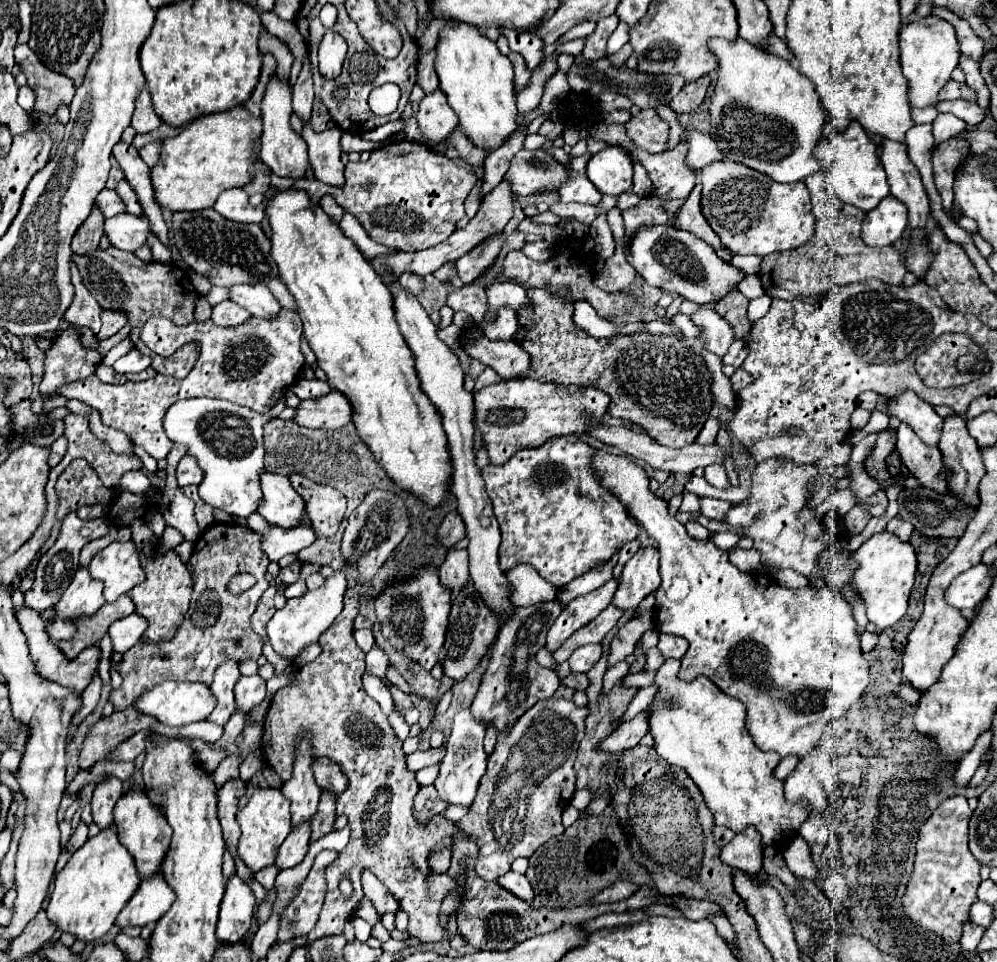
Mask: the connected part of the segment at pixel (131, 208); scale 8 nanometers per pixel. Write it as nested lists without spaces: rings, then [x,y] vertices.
[[[126,180],[118,182],[116,192],[118,192],[118,196],[124,200],[126,210],[128,210],[130,214],[134,214],[134,216],[144,216],[144,210],[142,210],[142,206],[140,206],[140,202],[138,202],[138,196],[136,196],[136,192],[130,188],[130,184],[128,184]]]

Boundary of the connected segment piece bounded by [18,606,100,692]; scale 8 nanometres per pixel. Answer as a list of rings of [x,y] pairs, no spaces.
[[[22,606],[22,610],[18,612],[18,620],[20,620],[20,628],[24,632],[24,636],[28,638],[28,646],[30,646],[30,656],[36,664],[36,670],[52,682],[58,682],[62,686],[68,688],[76,688],[76,692],[84,692],[86,686],[92,682],[92,676],[98,668],[98,658],[100,658],[100,646],[90,646],[84,652],[80,652],[80,656],[76,660],[68,660],[50,640],[48,632],[44,632],[44,620],[38,616],[36,610],[30,610],[26,606]]]

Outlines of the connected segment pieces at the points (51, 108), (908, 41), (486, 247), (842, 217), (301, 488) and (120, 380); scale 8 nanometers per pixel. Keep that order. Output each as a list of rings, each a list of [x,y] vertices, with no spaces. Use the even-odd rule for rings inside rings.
[[[16,46],[16,64],[28,76],[28,86],[36,92],[34,110],[38,114],[54,116],[58,106],[70,104],[76,92],[72,80],[64,74],[48,70],[38,56],[26,46]]]
[[[926,16],[920,20],[912,20],[900,28],[900,66],[910,84],[912,108],[928,108],[940,102],[938,92],[950,80],[952,70],[958,66],[958,58],[958,38],[950,22],[936,16]]]
[[[492,236],[484,244],[476,246],[474,250],[459,258],[456,262],[458,275],[464,285],[472,284],[476,278],[488,270],[497,258],[502,248],[504,236]]]
[[[822,172],[808,176],[804,182],[812,196],[812,214],[816,218],[814,234],[802,248],[768,254],[762,258],[758,276],[764,292],[770,298],[796,300],[800,296],[822,296],[828,294],[832,288],[848,286],[868,278],[878,278],[886,284],[896,286],[902,284],[902,278],[906,274],[904,256],[900,256],[894,246],[872,248],[866,246],[860,238],[860,226],[866,212],[860,212],[860,208],[854,208],[850,204],[842,204],[836,196],[834,200],[830,200],[826,194]]]
[[[294,474],[290,478],[294,490],[306,500],[306,510],[316,536],[334,536],[344,520],[346,498],[332,486],[320,486],[308,478]]]
[[[100,364],[100,368],[96,370],[96,376],[102,380],[102,382],[108,382],[108,384],[124,384],[126,382],[126,376],[118,374],[114,368],[108,368],[104,364]]]

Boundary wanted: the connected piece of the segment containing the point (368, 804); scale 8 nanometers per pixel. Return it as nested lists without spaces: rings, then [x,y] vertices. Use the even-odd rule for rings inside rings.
[[[360,584],[346,592],[344,610],[320,636],[318,644],[322,646],[322,654],[314,662],[304,664],[296,678],[274,694],[262,734],[264,758],[282,780],[292,776],[296,740],[306,730],[312,732],[312,754],[334,758],[350,778],[350,786],[336,804],[336,814],[346,814],[348,826],[352,826],[350,842],[326,868],[328,894],[320,918],[308,934],[308,942],[330,934],[342,934],[342,928],[352,916],[354,906],[364,896],[360,884],[360,872],[364,868],[370,868],[388,886],[400,908],[408,914],[410,936],[418,938],[422,944],[452,940],[456,936],[456,920],[452,918],[448,928],[442,928],[438,912],[444,896],[454,888],[456,882],[448,874],[434,874],[428,866],[428,860],[434,844],[444,836],[450,836],[452,842],[466,838],[456,832],[454,822],[446,820],[444,816],[434,816],[426,826],[420,826],[412,814],[418,782],[414,774],[406,770],[402,742],[396,740],[388,718],[382,714],[378,702],[364,692],[360,680],[366,670],[364,652],[352,638],[352,622],[358,616],[360,600],[358,588]],[[344,876],[348,876],[354,886],[350,898],[344,898],[338,888]]]

